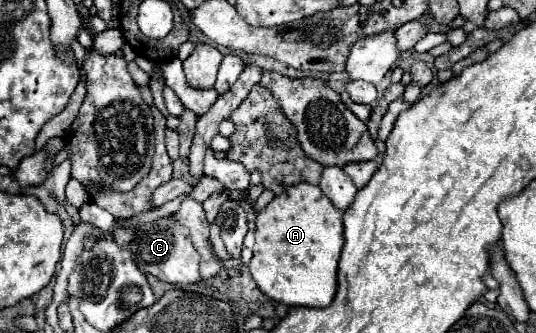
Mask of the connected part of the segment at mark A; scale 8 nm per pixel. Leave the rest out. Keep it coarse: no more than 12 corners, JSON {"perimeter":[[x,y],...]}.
{"perimeter":[[298,183],[256,217],[258,289],[328,307],[342,213]]}

